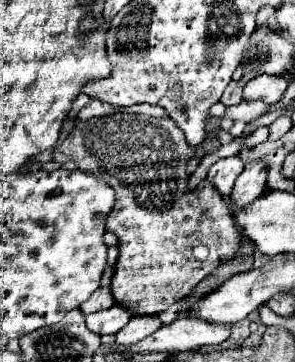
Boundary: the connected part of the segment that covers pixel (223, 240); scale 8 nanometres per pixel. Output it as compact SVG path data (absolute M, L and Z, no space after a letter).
M114 112L100 118L76 120L62 144L54 148L54 160L58 164L74 160L80 170L98 174L116 192L116 206L108 216L108 230L120 238L120 258L112 278L112 294L116 302L134 312L134 316L160 314L168 310L214 268L234 258L240 246L240 232L230 216L222 196L208 182L202 180L194 192L184 192L188 186L186 164L196 150L186 148L182 130L170 118L152 118L144 114Z

